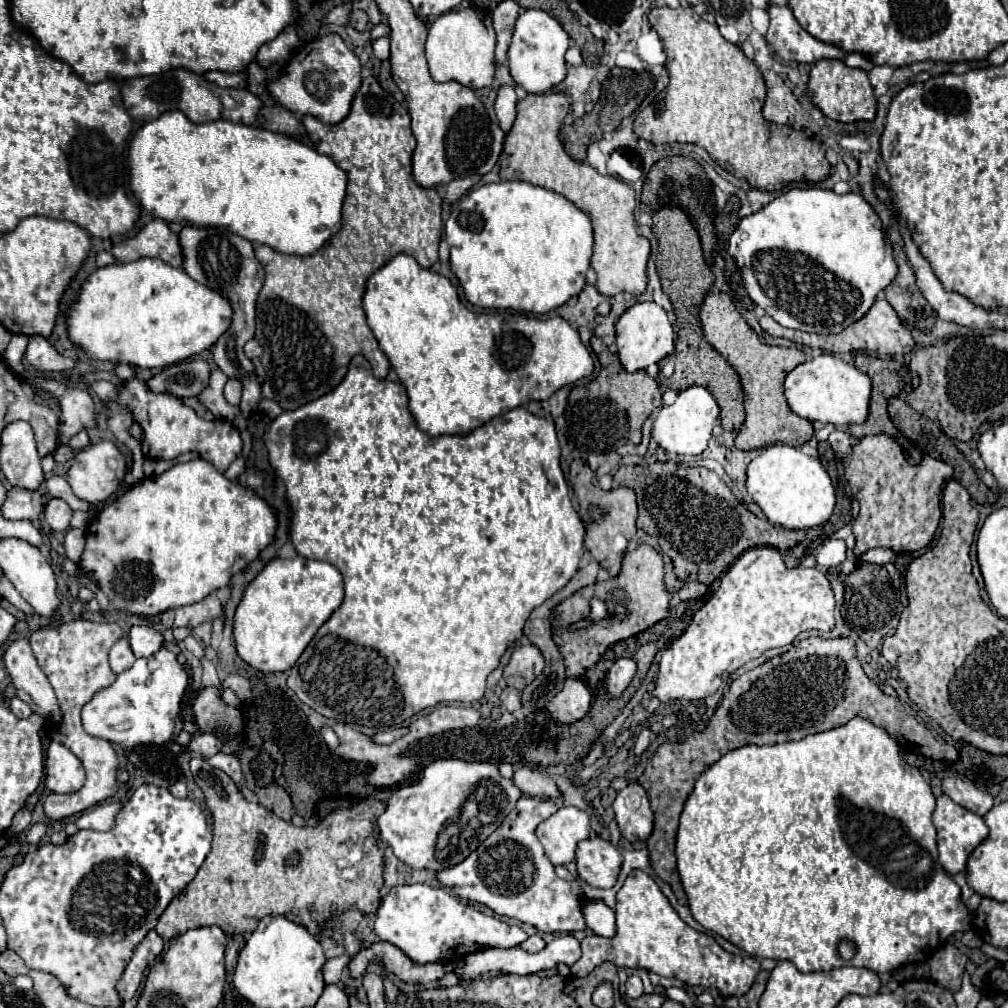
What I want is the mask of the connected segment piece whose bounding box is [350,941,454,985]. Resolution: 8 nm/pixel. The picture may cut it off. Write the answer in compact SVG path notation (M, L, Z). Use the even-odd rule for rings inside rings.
M376 941L366 949L360 949L356 957L350 961L350 977L360 977L366 973L368 965L382 965L388 973L396 975L400 981L410 985L424 985L438 981L444 973L450 973L454 969L454 963L450 965L414 965L396 945L390 945L386 941Z

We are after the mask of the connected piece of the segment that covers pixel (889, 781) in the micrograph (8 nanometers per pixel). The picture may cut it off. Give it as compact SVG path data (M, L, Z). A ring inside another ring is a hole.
M852 717L840 727L808 735L800 741L788 741L780 745L744 745L740 749L728 751L696 779L696 785L688 795L684 811L680 815L676 859L692 917L702 927L722 935L746 953L754 957L792 961L802 973L830 971L846 965L866 967L874 973L886 973L904 963L924 961L950 935L956 931L968 931L972 923L972 915L960 899L960 887L938 863L936 829L932 829L932 811L935 806L936 798L931 786L924 781L916 767L910 767L900 757L898 741L888 735L886 729L874 725L864 717ZM846 807L852 807L852 815L840 817Z

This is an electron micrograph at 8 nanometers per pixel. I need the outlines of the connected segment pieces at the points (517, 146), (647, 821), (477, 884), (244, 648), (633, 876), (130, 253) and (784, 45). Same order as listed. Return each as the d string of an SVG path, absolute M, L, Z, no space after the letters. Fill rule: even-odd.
M548 91L542 95L526 95L524 99L520 99L516 103L516 121L504 139L500 177L502 179L520 179L520 181L528 181L532 185L556 191L556 193L564 195L566 199L570 199L576 207L580 207L594 223L594 253L592 253L590 267L596 271L596 277L598 277L596 289L608 297L616 295L616 293L632 293L638 297L640 293L646 291L646 281L648 281L646 263L648 263L648 255L650 255L650 243L636 231L634 191L628 183L624 183L612 175L600 175L588 163L580 163L580 161L574 161L568 157L568 153L564 151L560 139L558 139L558 131L562 127L562 121L566 117L568 109L570 109L570 103L568 103L568 97L564 91Z
M628 783L612 803L618 829L628 841L646 841L652 833L654 815L648 795L640 783Z
M522 795L502 825L478 845L462 863L442 869L436 879L444 887L454 887L458 897L474 903L488 905L496 915L506 915L522 923L534 925L542 933L570 933L586 929L580 887L578 883L556 877L554 865L544 855L544 849L536 837L536 827L558 809L552 799L538 799Z
M296 555L292 559L280 559L274 557L270 559L264 569L246 585L242 601L236 607L234 615L234 641L236 641L236 651L238 655L252 665L258 671L264 673L278 673L278 671L288 671L294 661L302 655L302 649L310 643L310 637L318 631L318 625L338 609L342 603L342 575L338 569L326 561L314 561L306 559L302 555Z
M634 869L616 893L616 933L614 937L586 935L580 941L582 957L570 967L574 977L586 977L604 961L620 969L646 969L660 977L676 977L690 987L718 989L724 997L740 997L754 983L760 963L754 957L732 955L724 951L712 937L688 927L672 909L664 893L644 871Z
M152 219L134 237L108 249L118 261L136 261L138 257L156 257L172 267L182 267L182 249L178 237L162 219Z
M770 5L768 13L770 13L770 27L766 33L766 41L784 61L814 63L820 59L846 59L844 49L818 41L810 33L806 33L798 25L790 7Z

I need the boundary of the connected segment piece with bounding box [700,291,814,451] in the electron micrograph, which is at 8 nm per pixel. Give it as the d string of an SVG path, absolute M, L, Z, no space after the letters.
M706 293L704 303L700 307L700 323L706 341L734 367L744 389L746 421L736 435L736 447L744 451L768 447L772 443L800 447L810 441L814 435L812 423L792 413L784 397L784 377L796 365L804 363L804 351L798 347L778 347L760 343L758 335L748 327L748 323L736 311L732 299L726 293Z

